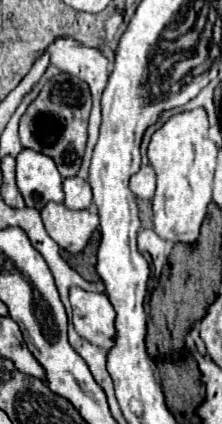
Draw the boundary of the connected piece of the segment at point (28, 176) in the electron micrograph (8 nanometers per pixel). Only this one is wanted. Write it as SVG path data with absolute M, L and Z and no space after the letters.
M24 148L16 156L16 182L30 208L44 208L48 202L62 202L62 176L54 160L42 152Z

